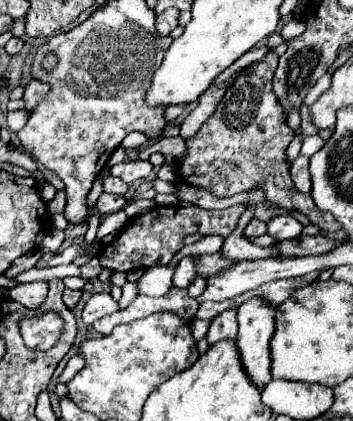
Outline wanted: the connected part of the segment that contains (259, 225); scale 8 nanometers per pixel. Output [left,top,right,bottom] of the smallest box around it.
[244,220,267,238]

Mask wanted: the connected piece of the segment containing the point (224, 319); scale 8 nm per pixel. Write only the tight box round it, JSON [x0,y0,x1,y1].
[206,308,238,344]

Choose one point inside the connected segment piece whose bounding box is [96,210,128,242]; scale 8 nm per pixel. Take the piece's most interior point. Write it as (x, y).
(113, 222)

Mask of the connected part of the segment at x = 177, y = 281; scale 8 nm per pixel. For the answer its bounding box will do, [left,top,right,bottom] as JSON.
[174,256,198,288]

